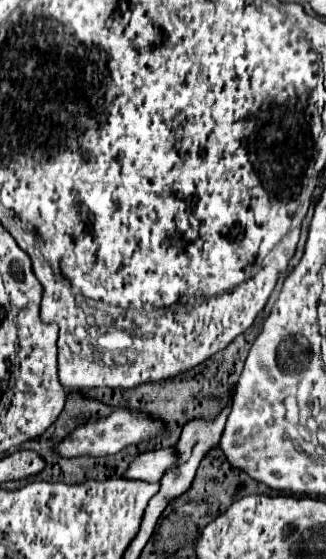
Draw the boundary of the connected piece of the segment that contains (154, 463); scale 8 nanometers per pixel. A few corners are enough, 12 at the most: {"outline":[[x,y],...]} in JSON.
{"outline":[[173,448],[139,454],[123,478],[157,482],[175,466]]}

